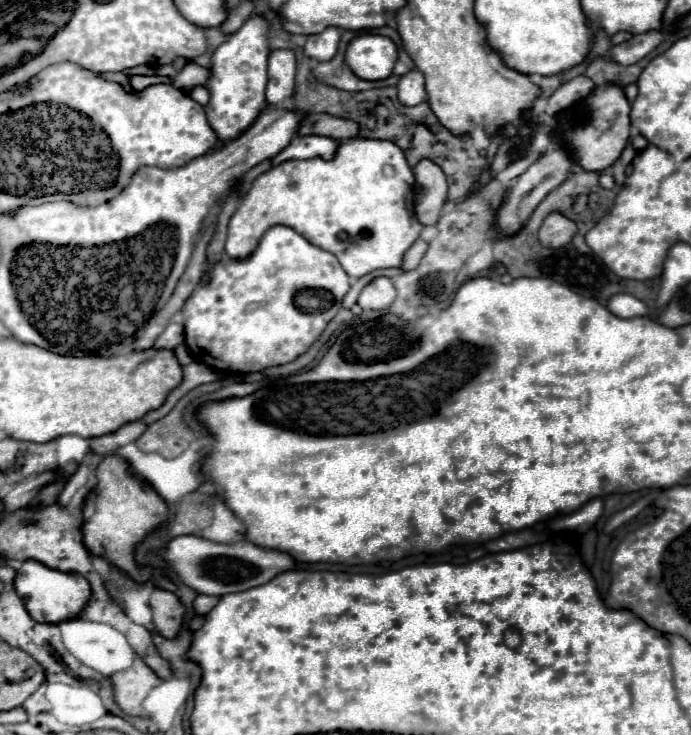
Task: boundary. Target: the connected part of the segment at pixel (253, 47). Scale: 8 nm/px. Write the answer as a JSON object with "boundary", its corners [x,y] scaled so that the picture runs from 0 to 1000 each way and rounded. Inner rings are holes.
{"boundary":[[[365,22],[344,44],[333,46],[330,54],[310,68],[304,79],[304,103],[298,112],[304,139],[295,144],[295,152],[318,190],[342,190],[353,177],[362,174],[376,150],[385,144],[382,122],[388,114],[388,73],[388,33],[379,22]]]}

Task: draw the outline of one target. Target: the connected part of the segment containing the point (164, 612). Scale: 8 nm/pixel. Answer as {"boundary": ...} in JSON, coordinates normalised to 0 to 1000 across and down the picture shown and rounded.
{"boundary":[[[223,800],[217,808],[217,827],[229,863],[234,863],[237,868],[255,868],[266,841],[266,824],[260,822],[258,811],[243,803]]]}

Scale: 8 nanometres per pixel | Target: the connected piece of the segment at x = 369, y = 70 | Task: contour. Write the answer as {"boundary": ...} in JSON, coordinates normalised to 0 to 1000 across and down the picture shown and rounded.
{"boundary":[[[521,46],[507,54],[501,82],[524,109],[556,109],[567,103],[576,71],[564,52],[550,46]]]}

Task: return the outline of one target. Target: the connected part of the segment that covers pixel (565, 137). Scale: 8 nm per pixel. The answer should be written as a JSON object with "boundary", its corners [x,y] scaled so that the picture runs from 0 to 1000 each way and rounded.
{"boundary":[[[886,112],[874,117],[860,117],[860,122],[848,133],[808,152],[805,163],[805,190],[816,196],[816,201],[825,204],[828,218],[851,234],[871,234],[883,229],[897,215],[912,188],[912,141],[903,131],[900,117]]]}

